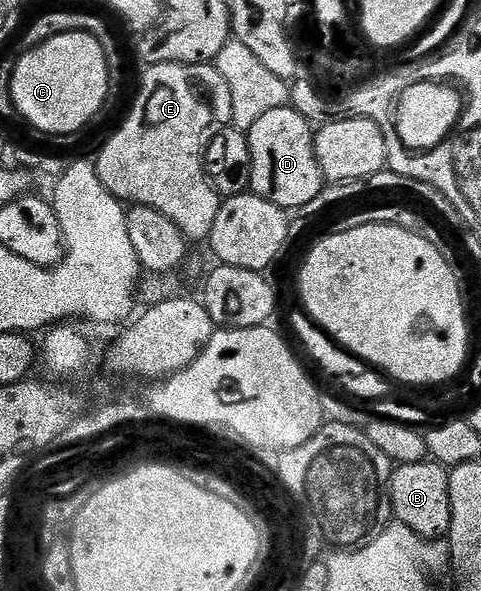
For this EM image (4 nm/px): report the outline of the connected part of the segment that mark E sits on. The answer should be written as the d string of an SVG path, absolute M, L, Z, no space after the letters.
M153 63L147 70L132 112L95 160L96 171L115 199L158 209L188 240L207 240L222 199L208 182L204 152L208 140L232 122L230 85L211 63Z

